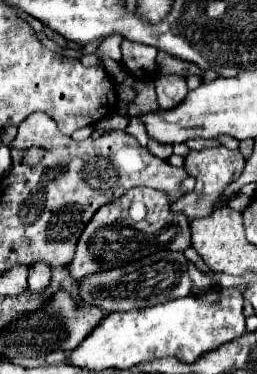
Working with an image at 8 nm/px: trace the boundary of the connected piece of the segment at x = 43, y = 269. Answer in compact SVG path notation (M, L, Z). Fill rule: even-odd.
M36 262L34 266L30 266L30 276L28 276L28 288L32 292L40 292L42 288L46 288L50 284L50 266L48 264L40 264Z

